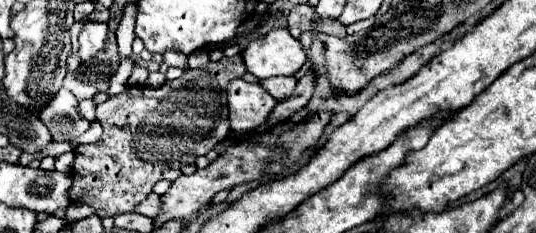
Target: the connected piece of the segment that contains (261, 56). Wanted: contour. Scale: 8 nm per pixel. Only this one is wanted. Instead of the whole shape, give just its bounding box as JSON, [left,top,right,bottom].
[243,28,307,80]

